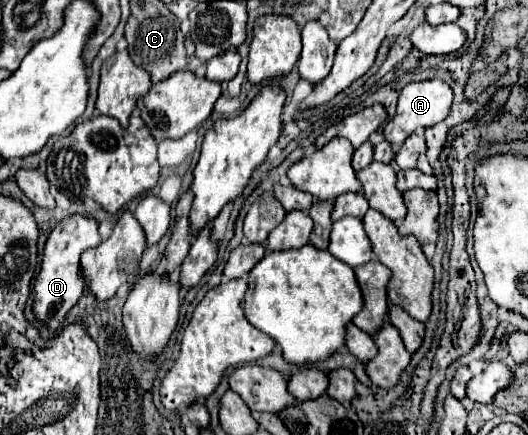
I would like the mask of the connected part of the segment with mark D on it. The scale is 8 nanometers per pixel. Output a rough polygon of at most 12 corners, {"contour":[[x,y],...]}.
{"contour":[[91,217],[49,233],[33,311],[51,333],[83,293],[79,257],[101,243]]}

